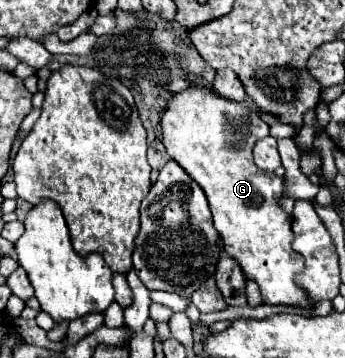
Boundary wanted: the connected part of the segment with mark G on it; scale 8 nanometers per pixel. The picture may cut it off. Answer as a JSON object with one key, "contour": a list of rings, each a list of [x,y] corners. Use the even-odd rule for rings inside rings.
{"contour":[[[190,81],[190,87],[174,93],[162,115],[162,143],[166,153],[202,187],[212,211],[214,227],[224,239],[226,253],[240,263],[246,277],[252,277],[260,285],[266,305],[296,305],[308,309],[312,305],[306,299],[306,293],[292,279],[304,269],[304,259],[290,245],[291,217],[278,205],[284,197],[284,179],[270,171],[260,171],[252,159],[252,147],[262,137],[268,137],[268,125],[256,111],[220,97],[212,85],[202,81]]]}

